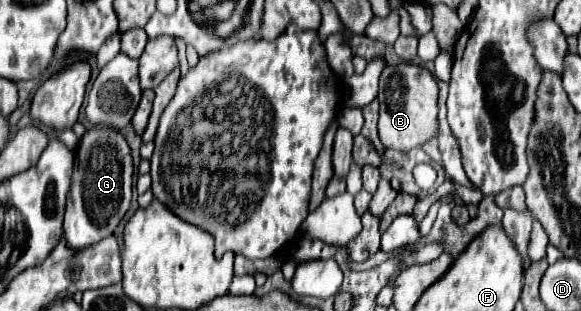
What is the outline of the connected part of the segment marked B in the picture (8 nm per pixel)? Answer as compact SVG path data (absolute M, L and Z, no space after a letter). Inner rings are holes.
M408 61L398 65L386 65L380 75L380 121L378 137L386 149L410 151L420 147L438 133L438 85L426 67L410 65Z

